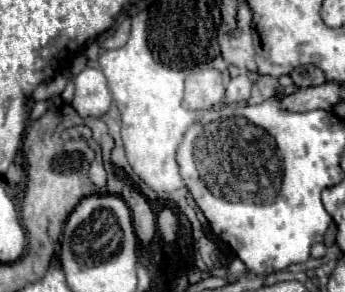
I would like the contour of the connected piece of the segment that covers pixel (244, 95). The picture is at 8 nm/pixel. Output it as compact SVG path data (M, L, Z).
M247 76L231 78L227 84L225 102L247 102L249 100L249 88L251 88L251 82Z

